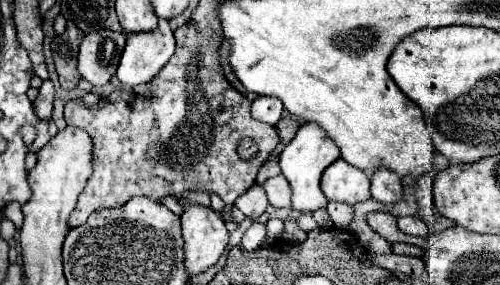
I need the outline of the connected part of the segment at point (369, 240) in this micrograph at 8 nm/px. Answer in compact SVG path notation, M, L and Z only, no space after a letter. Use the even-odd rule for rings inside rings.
M373 199L357 203L353 206L354 217L353 223L351 223L351 233L357 235L359 243L367 249L367 251L373 251L373 253L391 253L393 249L393 243L379 237L375 231L371 231L371 227L367 225L367 213L371 211L379 211L381 209L381 203L375 203Z

